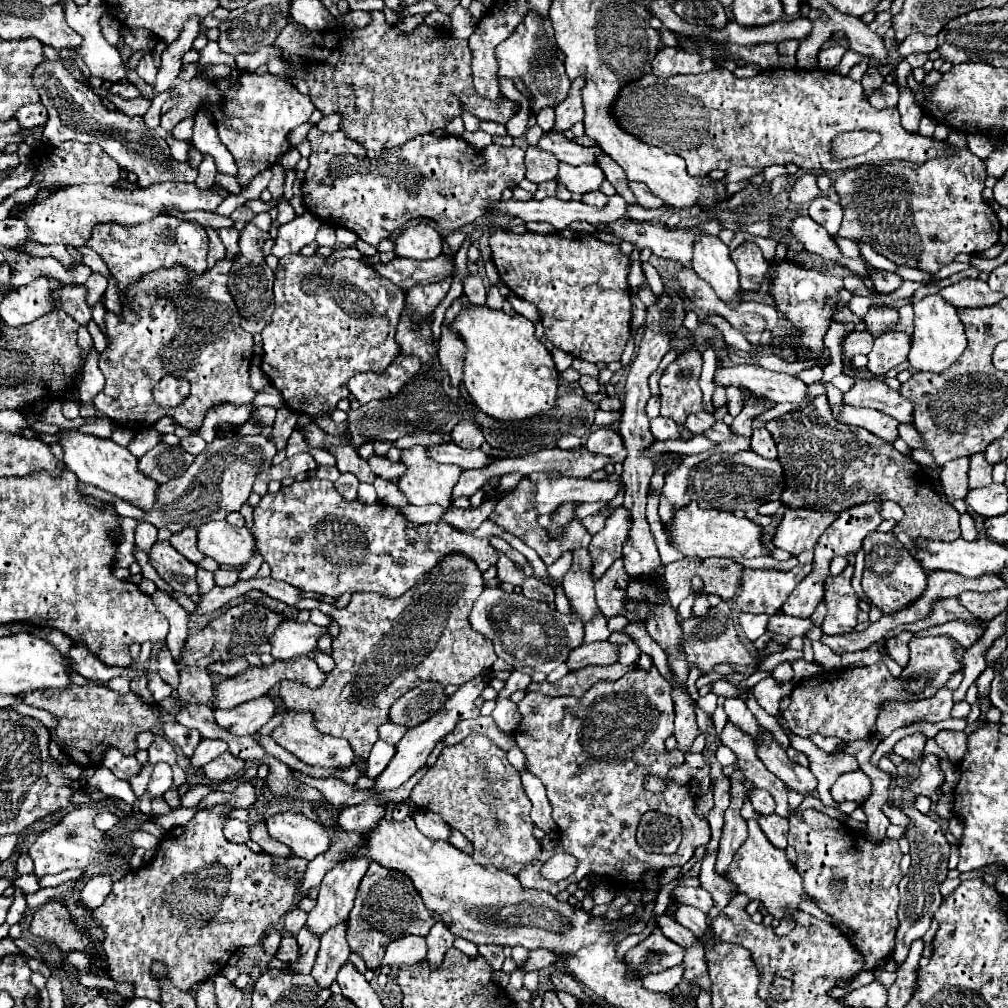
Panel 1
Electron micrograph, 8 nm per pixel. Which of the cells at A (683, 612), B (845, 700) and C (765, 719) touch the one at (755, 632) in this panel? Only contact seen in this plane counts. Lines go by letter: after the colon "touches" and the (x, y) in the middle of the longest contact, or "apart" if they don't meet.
A: apart
B: apart
C: apart

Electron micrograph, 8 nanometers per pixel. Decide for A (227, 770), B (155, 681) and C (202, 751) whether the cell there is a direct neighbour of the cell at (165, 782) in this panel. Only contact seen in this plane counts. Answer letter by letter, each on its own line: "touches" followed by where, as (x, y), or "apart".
A: apart
B: apart
C: apart

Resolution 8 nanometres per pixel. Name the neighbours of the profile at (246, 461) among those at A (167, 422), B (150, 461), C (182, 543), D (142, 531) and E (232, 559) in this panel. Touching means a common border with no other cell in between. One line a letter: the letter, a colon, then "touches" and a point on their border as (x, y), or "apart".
A: apart
B: touches (181, 474)
C: touches (184, 528)
D: touches (150, 523)
E: touches (210, 521)

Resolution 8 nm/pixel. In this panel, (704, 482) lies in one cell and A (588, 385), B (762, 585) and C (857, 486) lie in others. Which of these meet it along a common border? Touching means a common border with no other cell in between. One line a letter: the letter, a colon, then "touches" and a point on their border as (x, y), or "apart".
A: apart
B: apart
C: touches (784, 477)

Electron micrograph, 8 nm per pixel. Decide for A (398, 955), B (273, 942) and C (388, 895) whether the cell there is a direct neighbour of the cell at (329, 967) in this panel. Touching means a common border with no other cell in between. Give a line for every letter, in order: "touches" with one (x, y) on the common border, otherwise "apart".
A: apart
B: apart
C: touches (347, 938)

